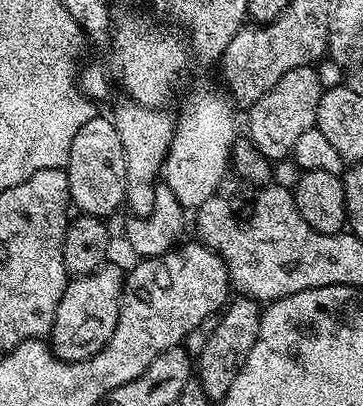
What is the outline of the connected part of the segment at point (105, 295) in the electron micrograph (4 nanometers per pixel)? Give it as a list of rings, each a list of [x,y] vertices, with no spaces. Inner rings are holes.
[[[103,264],[90,274],[79,274],[67,281],[60,304],[54,309],[54,325],[48,335],[49,345],[57,358],[66,362],[82,362],[108,344],[118,323],[124,285],[124,270],[110,265]]]

